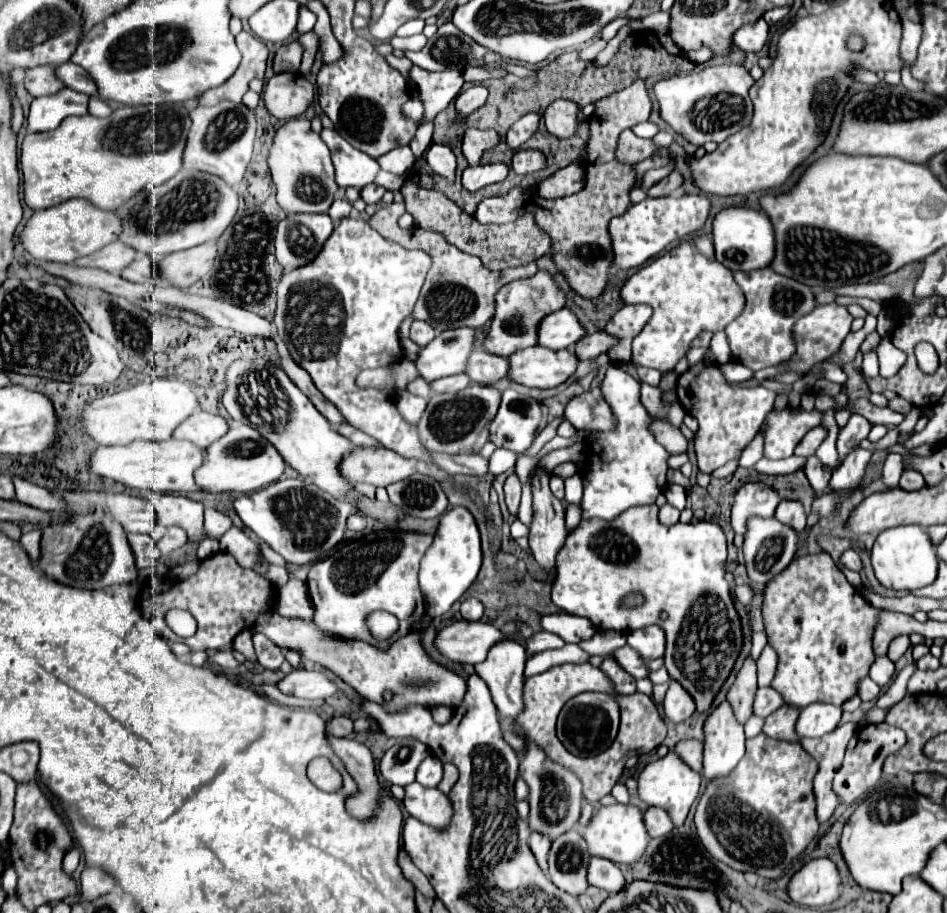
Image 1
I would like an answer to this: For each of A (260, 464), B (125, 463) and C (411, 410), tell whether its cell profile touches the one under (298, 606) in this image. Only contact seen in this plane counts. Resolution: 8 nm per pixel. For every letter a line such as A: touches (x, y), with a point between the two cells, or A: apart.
A: apart
B: apart
C: apart

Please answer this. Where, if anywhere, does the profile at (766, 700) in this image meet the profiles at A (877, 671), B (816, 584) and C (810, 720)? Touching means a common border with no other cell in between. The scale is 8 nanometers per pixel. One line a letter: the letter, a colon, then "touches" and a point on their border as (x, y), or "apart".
A: apart
B: touches (778, 691)
C: apart

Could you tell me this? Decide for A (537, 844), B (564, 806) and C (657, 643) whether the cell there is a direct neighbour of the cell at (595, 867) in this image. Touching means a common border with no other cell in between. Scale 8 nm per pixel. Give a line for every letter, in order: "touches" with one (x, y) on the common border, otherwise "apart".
A: apart
B: apart
C: apart

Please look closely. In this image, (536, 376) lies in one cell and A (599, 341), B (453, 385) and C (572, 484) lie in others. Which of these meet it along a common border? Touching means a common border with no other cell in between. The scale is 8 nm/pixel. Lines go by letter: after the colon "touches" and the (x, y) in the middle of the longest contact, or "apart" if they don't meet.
A: touches (574, 353)
B: apart
C: apart

